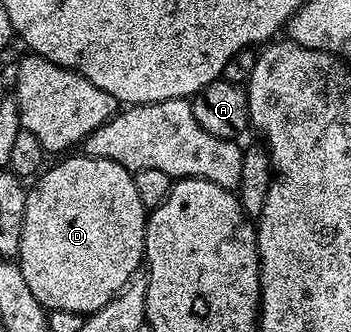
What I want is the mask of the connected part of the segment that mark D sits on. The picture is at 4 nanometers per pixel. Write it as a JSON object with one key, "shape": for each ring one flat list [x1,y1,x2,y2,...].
{"shape":[[77,155,77,157,65,156,63,159,65,161,60,161,56,166,51,169,51,167,45,168,43,172,35,178,34,184,36,186,31,186,28,189,28,198,26,199,26,211,24,212,24,226,22,227,22,247,20,248,20,256,18,258,18,264,22,275,26,279,27,285,30,286,30,291,34,291,34,299,43,305,45,310,51,311,54,309,61,309,62,311,74,311,75,313,83,313,85,315,90,313,97,313,102,307,106,307,106,303,110,303,110,299,114,299,118,295,118,291,122,291,122,287,132,275,136,273,137,270,141,268,142,262,144,261,144,226,146,224,146,210,142,199,138,199,138,187,136,186,136,178,133,174,129,173,126,167,122,167,118,163,114,163,110,159,94,159,93,157,85,157,83,155]]}

